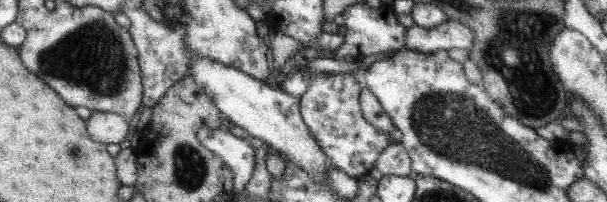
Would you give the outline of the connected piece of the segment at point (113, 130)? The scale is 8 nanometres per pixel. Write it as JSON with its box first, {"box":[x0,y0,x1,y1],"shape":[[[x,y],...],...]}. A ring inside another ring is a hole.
{"box":[86,112,128,145],"shape":[[[92,112],[86,122],[86,130],[94,142],[119,145],[128,136],[127,118],[116,113]]]}

